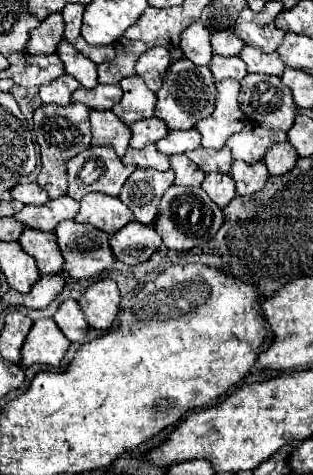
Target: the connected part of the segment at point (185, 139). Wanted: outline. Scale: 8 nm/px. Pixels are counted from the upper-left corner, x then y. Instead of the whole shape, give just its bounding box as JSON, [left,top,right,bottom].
[157,129,201,155]

